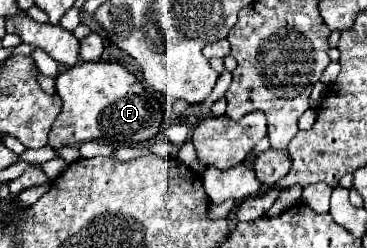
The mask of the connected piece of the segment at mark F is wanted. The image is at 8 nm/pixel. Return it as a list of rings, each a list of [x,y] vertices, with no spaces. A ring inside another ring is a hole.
[[[78,62],[56,76],[56,94],[62,98],[62,112],[56,116],[48,134],[48,144],[56,148],[102,138],[110,146],[146,142],[164,124],[160,100],[152,100],[138,78],[118,62]]]

